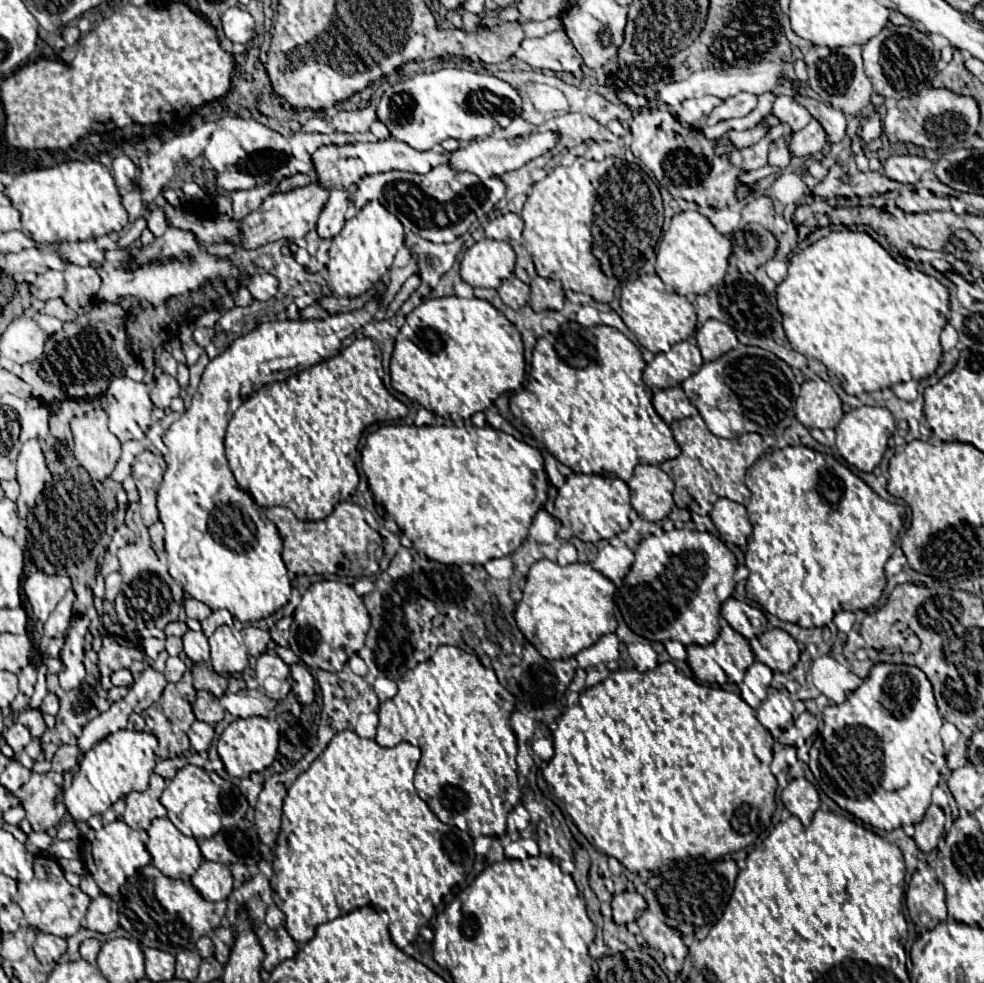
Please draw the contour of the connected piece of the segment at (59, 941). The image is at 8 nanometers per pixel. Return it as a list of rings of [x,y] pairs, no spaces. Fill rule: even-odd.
[[[38,933],[34,941],[34,953],[42,965],[52,965],[66,953],[66,939],[50,933]]]

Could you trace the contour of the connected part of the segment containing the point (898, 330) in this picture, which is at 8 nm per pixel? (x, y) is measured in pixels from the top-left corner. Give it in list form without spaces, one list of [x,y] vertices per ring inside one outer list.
[[[850,229],[832,231],[828,237],[822,237],[816,243],[812,243],[810,247],[802,249],[800,253],[796,253],[788,261],[788,275],[786,275],[786,279],[776,287],[776,301],[778,301],[780,315],[782,315],[784,333],[786,333],[788,341],[790,341],[792,349],[796,349],[798,353],[802,353],[806,359],[818,359],[818,361],[822,361],[826,365],[826,369],[832,371],[838,377],[842,389],[848,395],[860,395],[862,391],[880,391],[880,389],[886,389],[886,387],[892,387],[896,383],[907,382],[912,379],[920,381],[924,377],[930,377],[936,371],[936,367],[938,367],[938,363],[942,359],[940,331],[948,323],[948,313],[950,313],[948,289],[940,281],[936,281],[934,277],[930,277],[926,273],[920,273],[918,269],[910,271],[906,265],[896,263],[890,257],[890,253],[876,239],[872,239],[864,231],[850,231]]]

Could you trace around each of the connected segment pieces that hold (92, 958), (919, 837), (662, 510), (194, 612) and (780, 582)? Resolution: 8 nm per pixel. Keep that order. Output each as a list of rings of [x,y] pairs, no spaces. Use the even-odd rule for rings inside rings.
[[[84,939],[80,945],[80,955],[84,961],[88,961],[90,965],[96,965],[96,955],[100,951],[100,941],[98,939]]]
[[[930,805],[920,823],[914,825],[914,841],[922,851],[932,851],[944,833],[944,811],[938,805]]]
[[[638,465],[628,487],[634,511],[648,521],[664,519],[674,507],[674,481],[660,469],[660,465]]]
[[[186,599],[184,609],[186,609],[188,617],[198,619],[198,621],[204,621],[212,613],[212,609],[208,605],[204,605],[202,601],[198,601],[198,599]]]
[[[784,447],[784,449],[774,449],[766,455],[762,455],[746,473],[746,487],[750,489],[752,497],[748,503],[748,519],[752,523],[752,534],[748,538],[748,547],[746,547],[746,567],[750,571],[750,577],[746,581],[746,593],[748,599],[756,601],[762,605],[762,609],[766,609],[768,613],[780,617],[782,621],[788,623],[796,623],[800,627],[824,627],[826,623],[832,621],[832,615],[836,611],[858,611],[858,609],[868,609],[872,607],[884,587],[886,587],[886,577],[884,577],[884,563],[888,561],[888,557],[894,551],[894,541],[898,537],[898,531],[902,529],[902,515],[904,515],[904,507],[888,503],[884,499],[880,499],[860,477],[856,477],[846,465],[842,465],[840,461],[836,461],[830,455],[812,451],[808,447]]]

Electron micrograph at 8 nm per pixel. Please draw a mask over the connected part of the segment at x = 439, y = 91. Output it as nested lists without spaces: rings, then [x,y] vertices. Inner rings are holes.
[[[440,69],[390,85],[382,93],[376,115],[394,139],[408,143],[416,151],[428,151],[450,137],[472,141],[478,135],[490,135],[494,129],[506,127],[520,111],[522,99],[506,81],[462,69]]]

